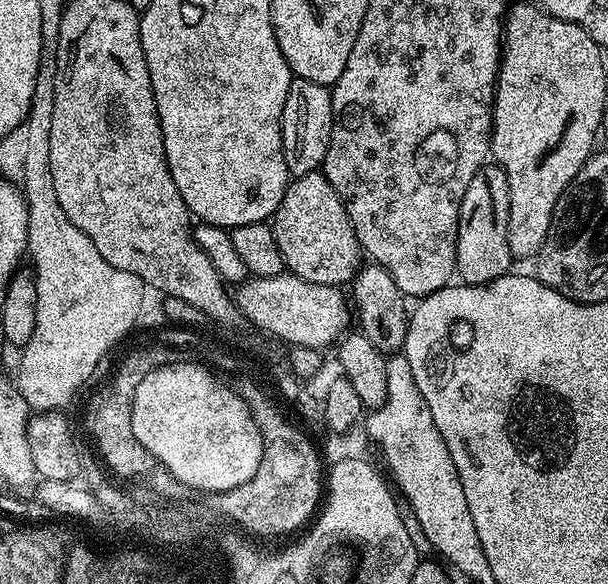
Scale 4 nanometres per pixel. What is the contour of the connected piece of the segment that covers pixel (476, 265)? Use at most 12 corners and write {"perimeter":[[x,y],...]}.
{"perimeter":[[488,163],[465,187],[455,272],[512,272],[509,179]]}

